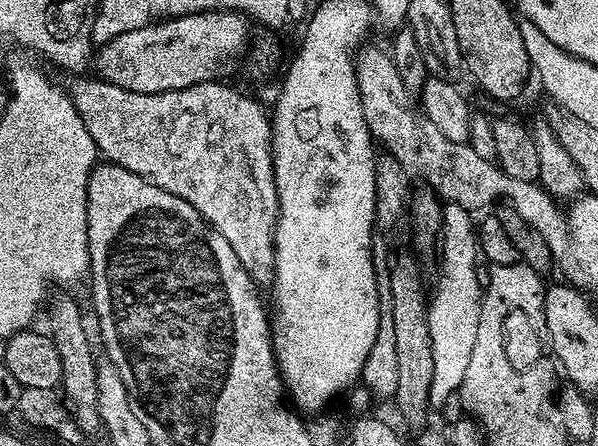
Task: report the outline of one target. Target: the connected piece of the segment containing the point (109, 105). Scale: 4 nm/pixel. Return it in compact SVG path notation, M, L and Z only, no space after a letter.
M79 73L72 74L68 83L65 83L65 90L70 95L81 121L85 121L85 129L89 129L89 137L93 137L96 152L106 162L115 163L118 167L124 167L129 173L137 173L145 181L181 197L181 201L189 201L197 213L212 227L229 245L233 245L233 253L237 253L237 261L245 265L249 277L257 285L270 284L275 277L275 222L279 220L279 198L277 197L277 185L275 184L275 156L271 154L271 120L268 112L263 112L264 104L258 98L250 99L247 95L242 95L239 91L234 91L231 87L226 87L226 82L216 81L214 83L202 83L193 85L189 89L177 89L176 91L166 91L165 93L133 93L129 89L121 89L117 85L108 83L105 79L90 77L82 79L84 76Z

